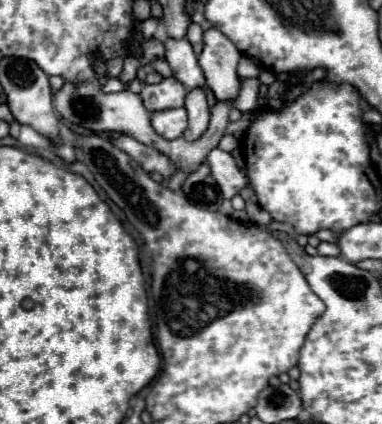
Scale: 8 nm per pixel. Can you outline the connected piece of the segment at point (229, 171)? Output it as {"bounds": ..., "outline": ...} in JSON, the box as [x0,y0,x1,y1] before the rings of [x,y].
{"bounds":[206,147,248,199],"outline":[[[214,147],[214,149],[208,153],[206,163],[210,165],[212,177],[214,177],[216,183],[220,185],[220,191],[222,191],[224,199],[232,199],[232,197],[238,195],[240,189],[248,183],[246,175],[238,169],[234,155],[222,151],[220,147]]]}

